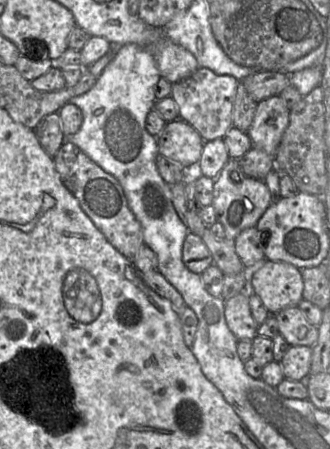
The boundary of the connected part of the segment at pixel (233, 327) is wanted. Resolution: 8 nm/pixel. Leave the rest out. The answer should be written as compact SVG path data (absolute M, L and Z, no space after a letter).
M249 291L225 301L225 319L231 332L238 340L252 341L257 336L258 324L252 316Z

